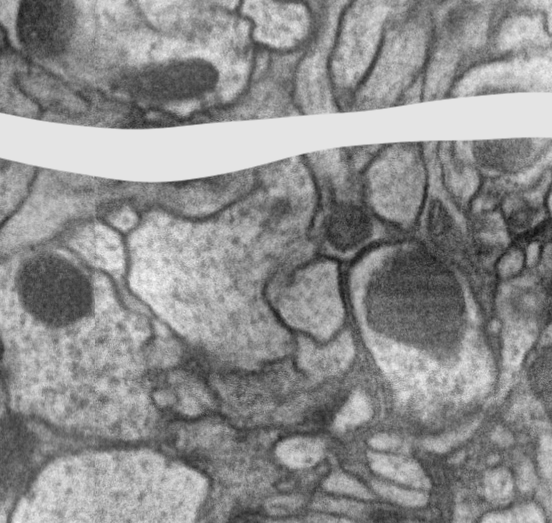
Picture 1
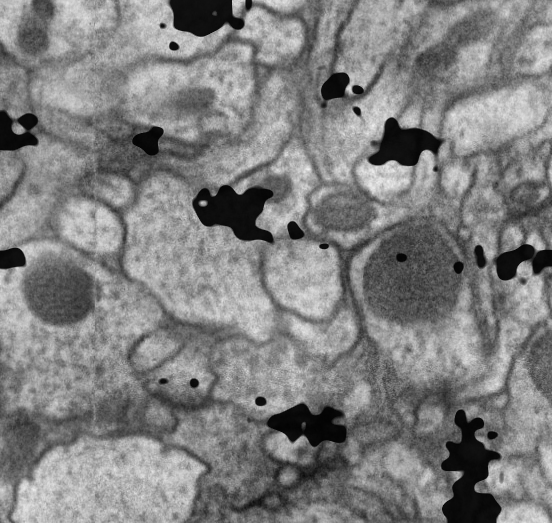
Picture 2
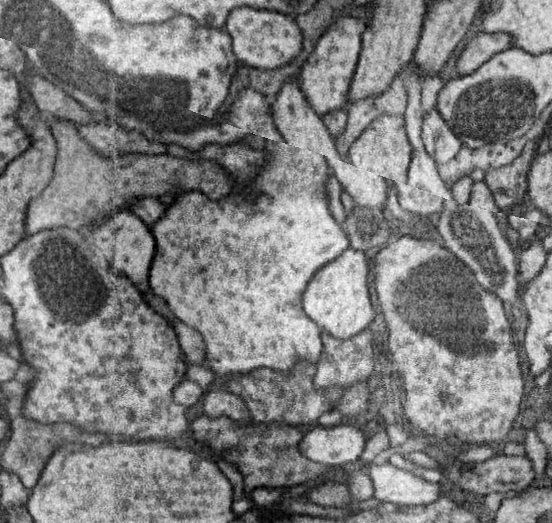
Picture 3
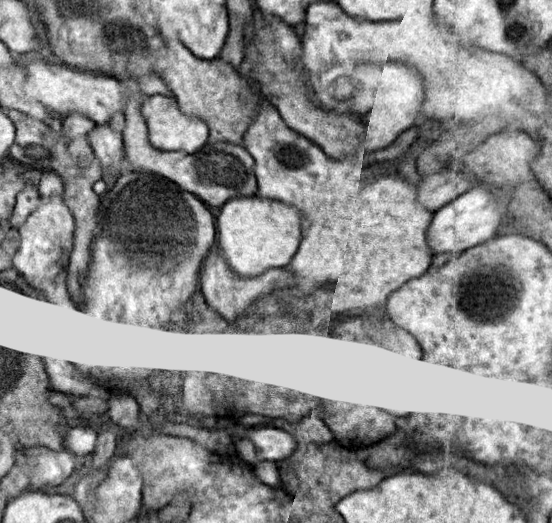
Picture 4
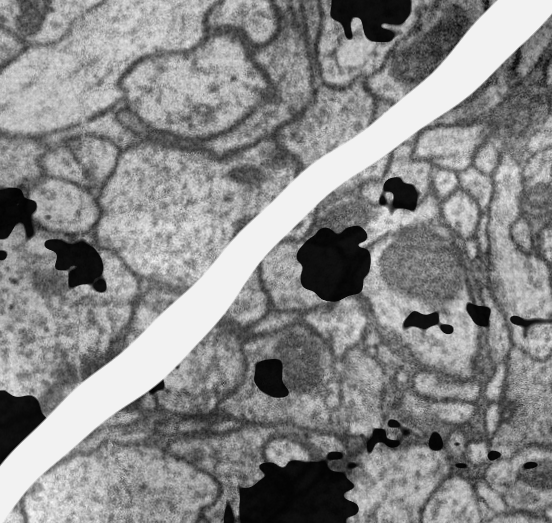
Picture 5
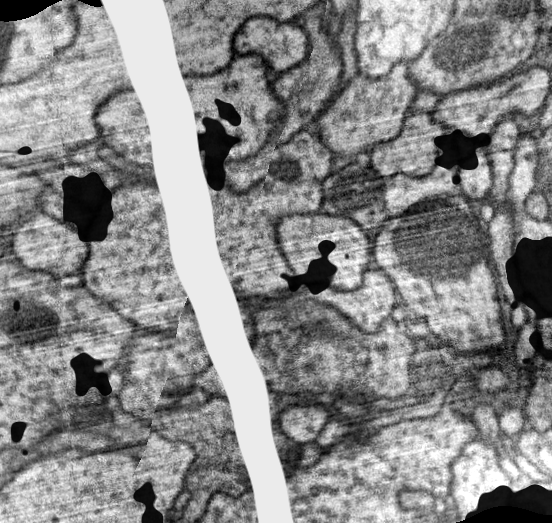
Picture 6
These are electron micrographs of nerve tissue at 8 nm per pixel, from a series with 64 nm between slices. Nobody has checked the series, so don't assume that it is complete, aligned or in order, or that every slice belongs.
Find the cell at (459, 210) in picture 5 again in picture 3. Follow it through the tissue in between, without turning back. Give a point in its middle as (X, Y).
(441, 145)

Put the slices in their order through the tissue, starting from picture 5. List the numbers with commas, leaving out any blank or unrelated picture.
5, 6, 4, 2, 1, 3

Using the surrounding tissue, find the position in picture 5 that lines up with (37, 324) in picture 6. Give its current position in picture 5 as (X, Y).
(57, 282)

